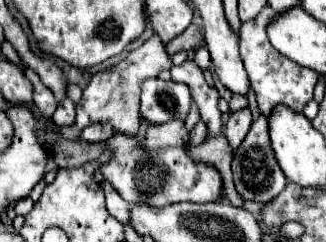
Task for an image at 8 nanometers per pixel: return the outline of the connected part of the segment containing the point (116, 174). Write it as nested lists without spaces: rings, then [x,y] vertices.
[[[143,120],[141,130],[135,138],[113,136],[109,142],[109,146],[113,148],[113,156],[107,164],[99,166],[105,180],[111,182],[111,186],[123,196],[123,200],[127,200],[129,204],[149,204],[149,206],[167,206],[167,204],[175,204],[175,202],[183,202],[183,200],[187,200],[187,202],[217,202],[223,194],[223,180],[221,180],[221,174],[213,166],[191,162],[191,158],[185,154],[185,148],[167,148],[159,154],[145,154],[139,150],[139,142],[143,140],[147,126],[149,126],[149,122]]]

